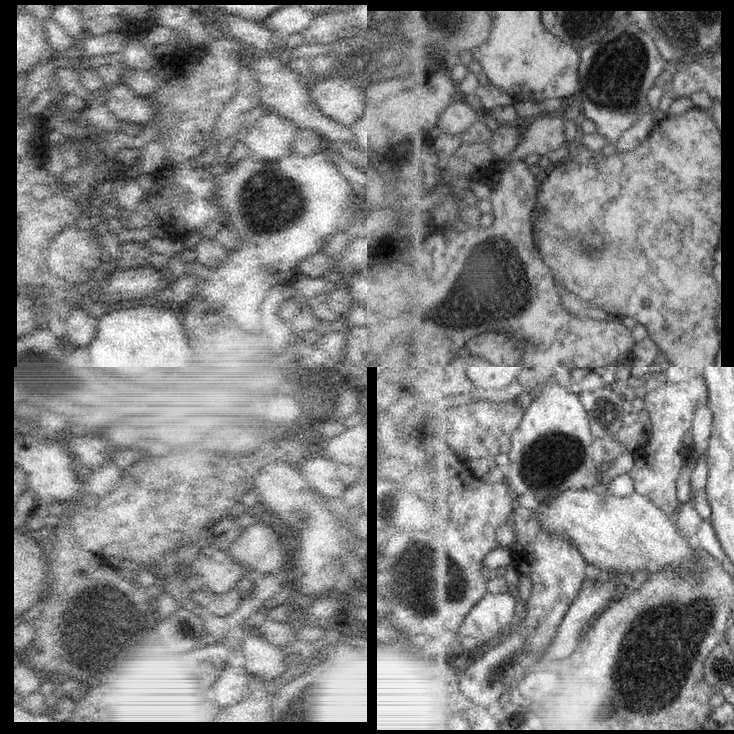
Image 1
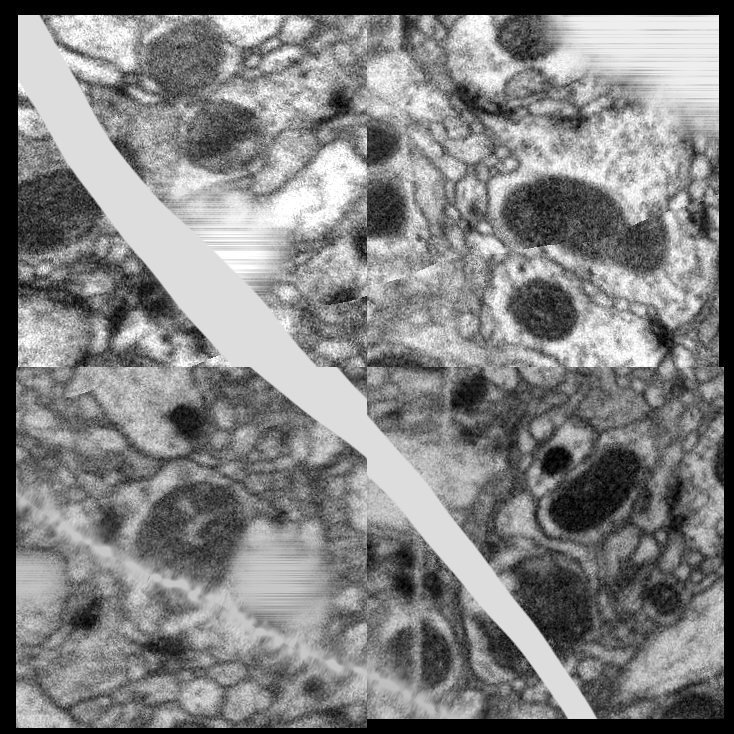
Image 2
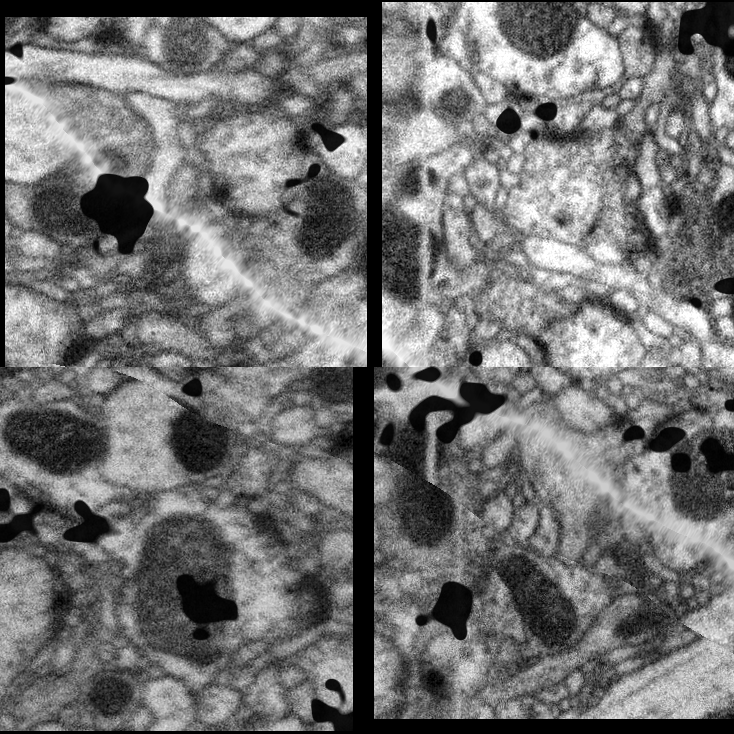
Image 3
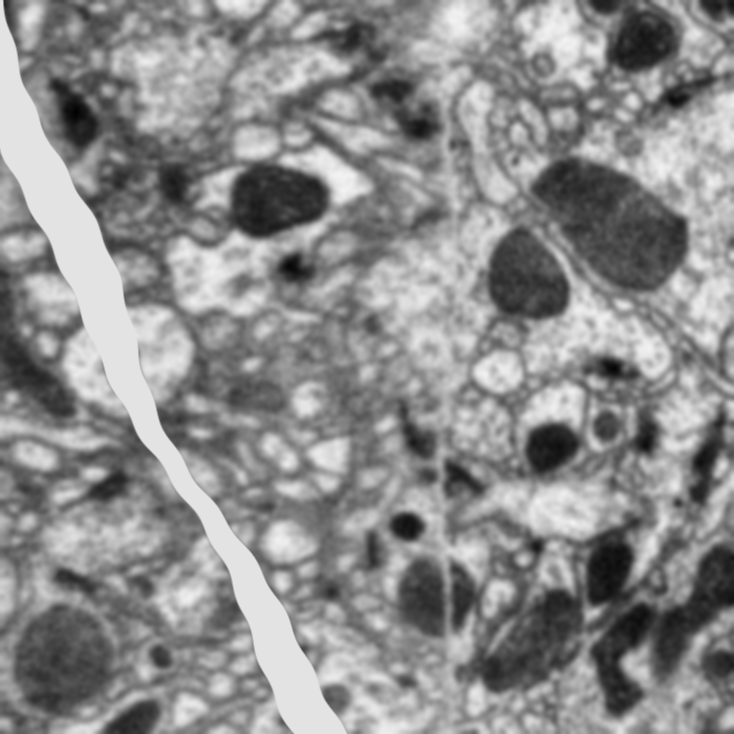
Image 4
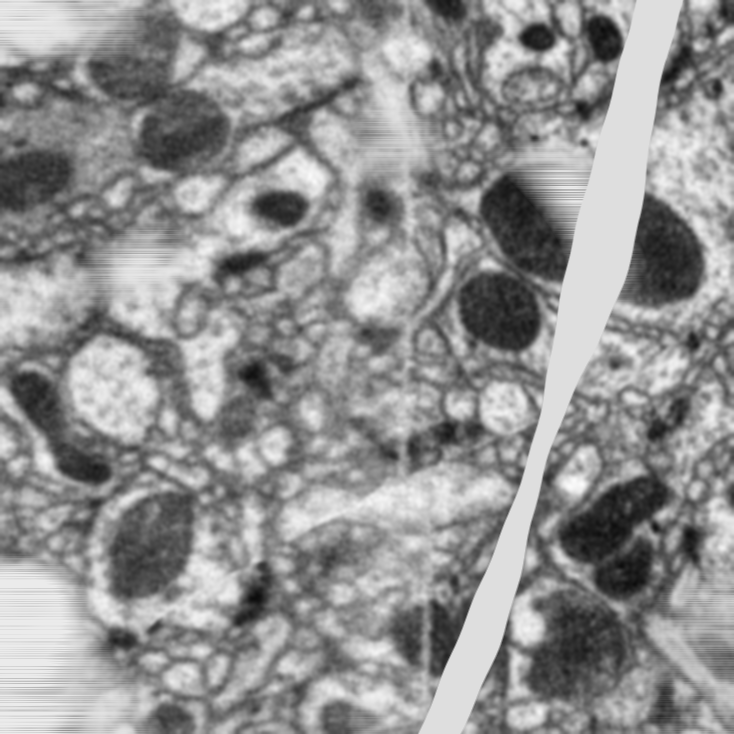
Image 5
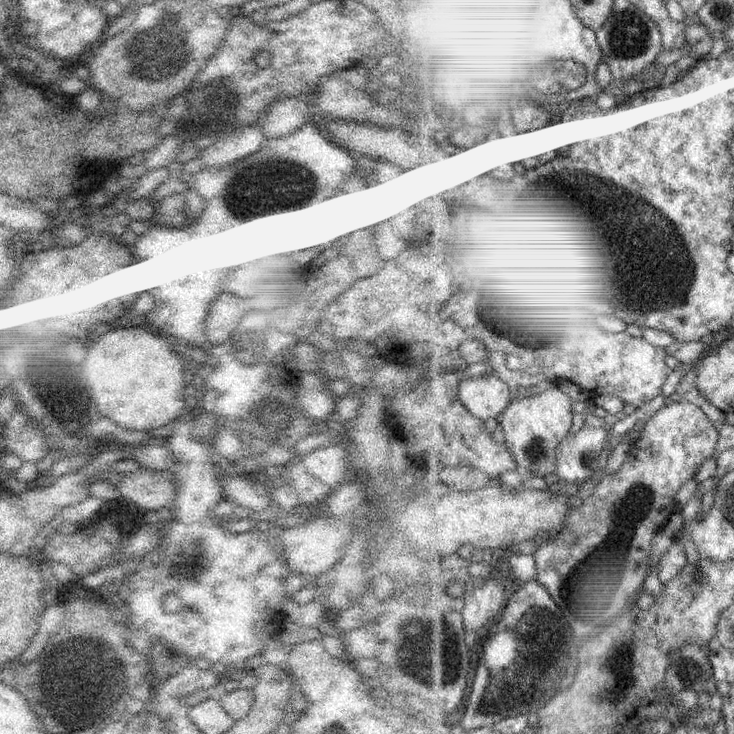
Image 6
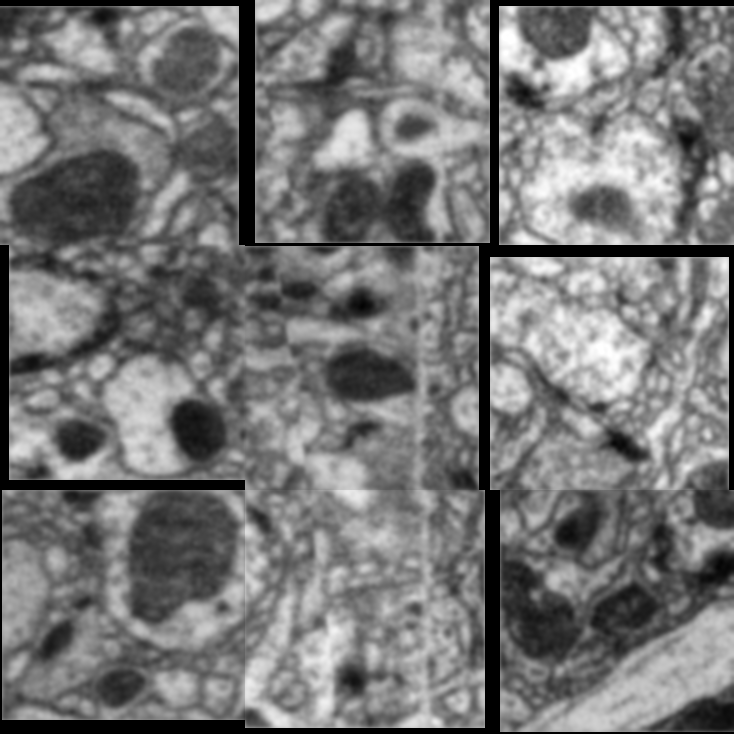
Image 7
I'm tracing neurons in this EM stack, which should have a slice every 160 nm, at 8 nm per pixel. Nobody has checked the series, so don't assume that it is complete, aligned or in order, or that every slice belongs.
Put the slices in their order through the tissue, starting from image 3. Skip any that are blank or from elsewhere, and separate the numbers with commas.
3, 7, 2, 5, 6, 4, 1

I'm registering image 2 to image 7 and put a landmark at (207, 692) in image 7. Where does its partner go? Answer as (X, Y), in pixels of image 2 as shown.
(222, 703)

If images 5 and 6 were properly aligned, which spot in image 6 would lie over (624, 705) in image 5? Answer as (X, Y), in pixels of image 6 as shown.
(579, 713)

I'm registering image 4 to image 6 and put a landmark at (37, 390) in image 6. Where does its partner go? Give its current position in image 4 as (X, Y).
(21, 394)

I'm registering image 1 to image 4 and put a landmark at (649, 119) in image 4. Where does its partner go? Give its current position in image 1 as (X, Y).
(622, 135)

